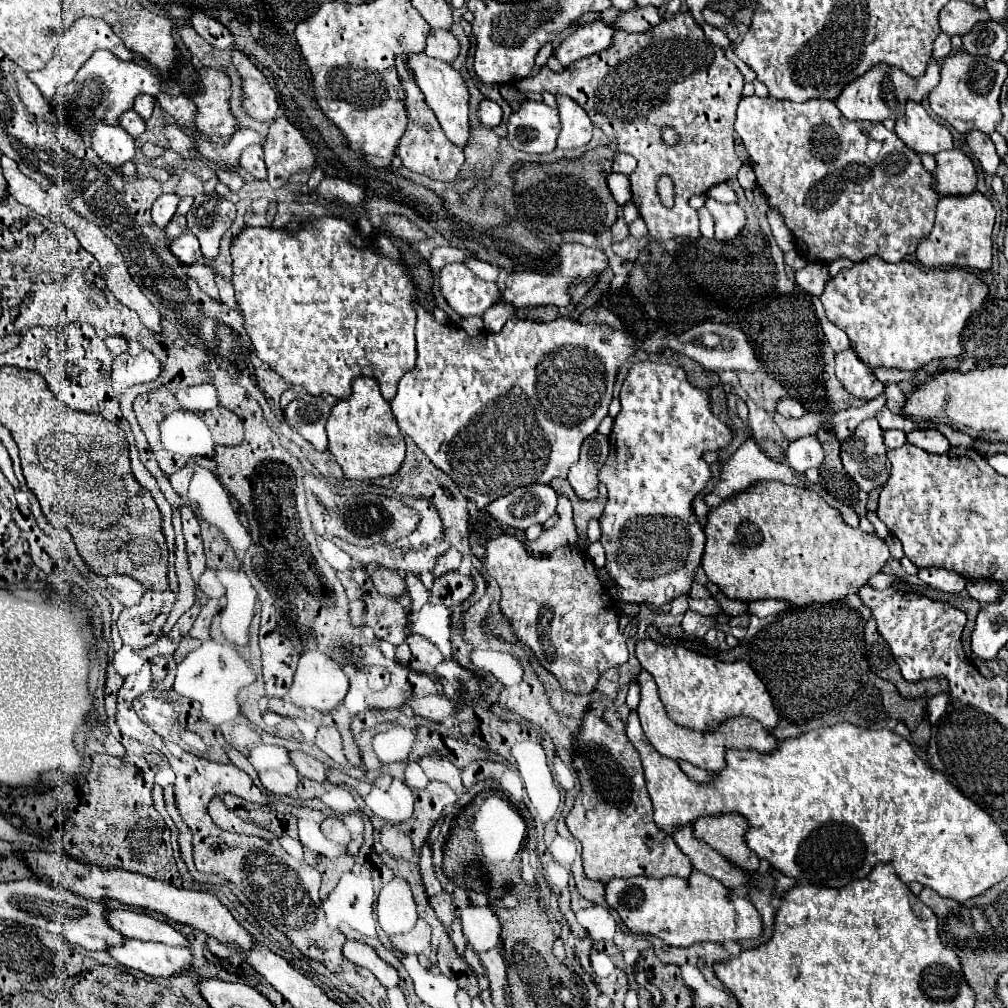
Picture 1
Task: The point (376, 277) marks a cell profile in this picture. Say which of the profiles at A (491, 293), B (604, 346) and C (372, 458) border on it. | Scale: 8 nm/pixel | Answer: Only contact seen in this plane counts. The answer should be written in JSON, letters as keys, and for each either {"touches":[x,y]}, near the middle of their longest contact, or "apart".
{"A":"apart","B":{"touches":[416,351]},"C":{"touches":[366,376]}}

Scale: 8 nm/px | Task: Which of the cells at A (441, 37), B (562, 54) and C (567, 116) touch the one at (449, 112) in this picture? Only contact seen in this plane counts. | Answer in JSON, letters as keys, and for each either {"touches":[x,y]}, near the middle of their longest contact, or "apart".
{"A":{"touches":[437,58]},"B":"apart","C":"apart"}

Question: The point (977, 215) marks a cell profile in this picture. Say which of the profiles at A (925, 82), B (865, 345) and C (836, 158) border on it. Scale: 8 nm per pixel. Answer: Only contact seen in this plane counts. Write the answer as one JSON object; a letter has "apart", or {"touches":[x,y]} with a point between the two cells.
{"A":"apart","B":{"touches":[940,267]},"C":{"touches":[932,225]}}

